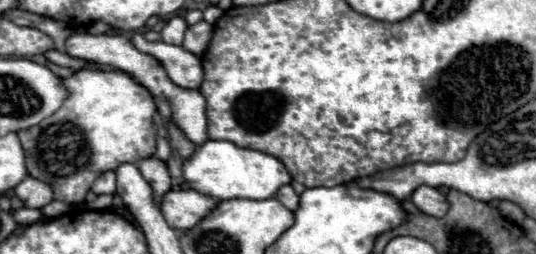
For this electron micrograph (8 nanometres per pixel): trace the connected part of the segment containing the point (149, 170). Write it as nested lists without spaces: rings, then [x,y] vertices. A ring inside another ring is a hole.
[[[148,157],[146,161],[140,161],[140,173],[144,175],[144,179],[150,183],[154,191],[154,203],[160,205],[164,195],[170,191],[170,175],[166,169],[166,163],[154,157]]]

